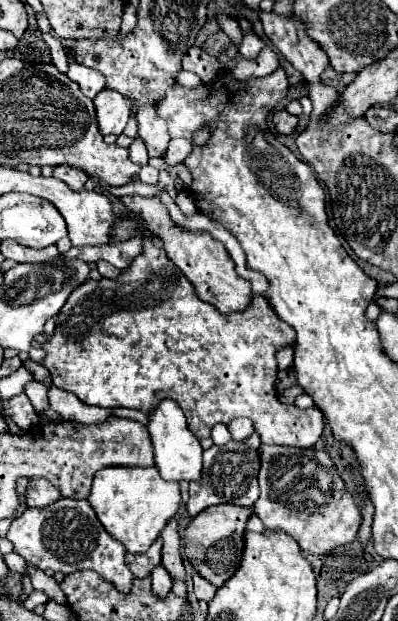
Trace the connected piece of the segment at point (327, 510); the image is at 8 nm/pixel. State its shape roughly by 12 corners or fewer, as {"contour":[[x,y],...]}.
{"contour":[[260,445],[268,529],[322,555],[362,515],[324,451]]}

